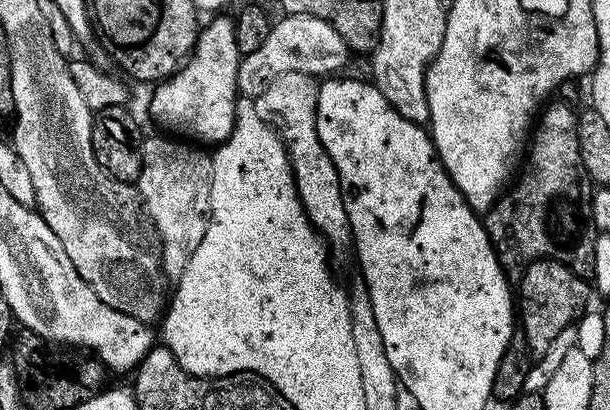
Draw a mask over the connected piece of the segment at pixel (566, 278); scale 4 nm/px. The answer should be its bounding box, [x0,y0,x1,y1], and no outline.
[516,260,592,357]

